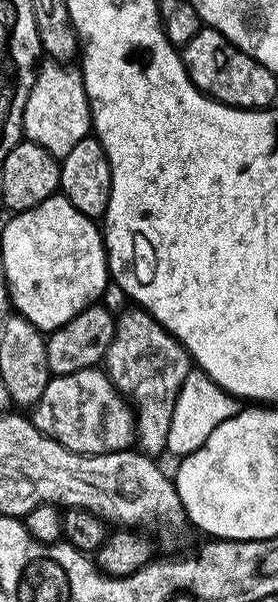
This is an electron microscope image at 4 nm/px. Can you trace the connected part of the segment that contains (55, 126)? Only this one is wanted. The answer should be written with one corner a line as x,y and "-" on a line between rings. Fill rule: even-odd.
45,60
39,66
36,82
26,99
23,136
46,147
50,155
63,159
82,138
93,132
92,110
84,86
84,74
75,64

